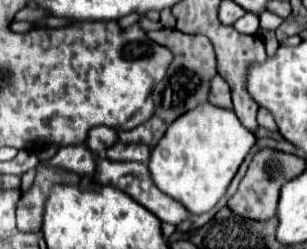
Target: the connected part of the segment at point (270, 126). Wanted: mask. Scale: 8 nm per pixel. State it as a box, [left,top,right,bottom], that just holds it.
[257,108,277,132]

